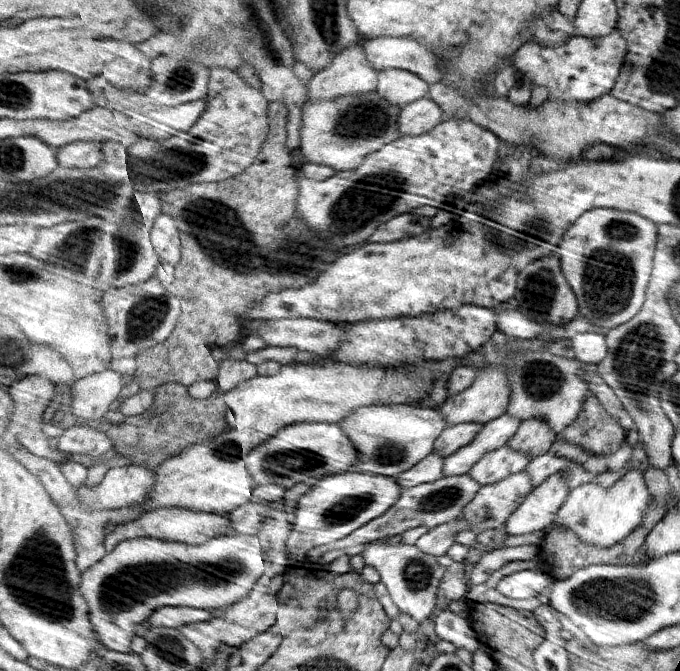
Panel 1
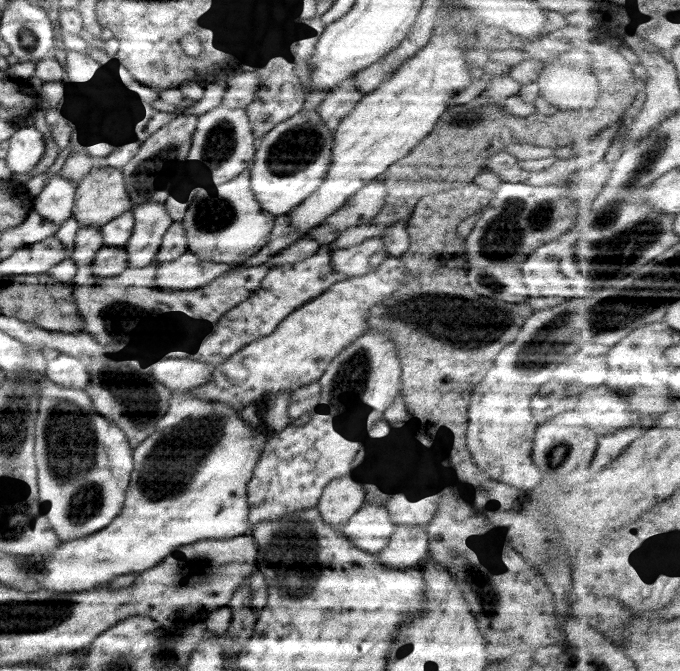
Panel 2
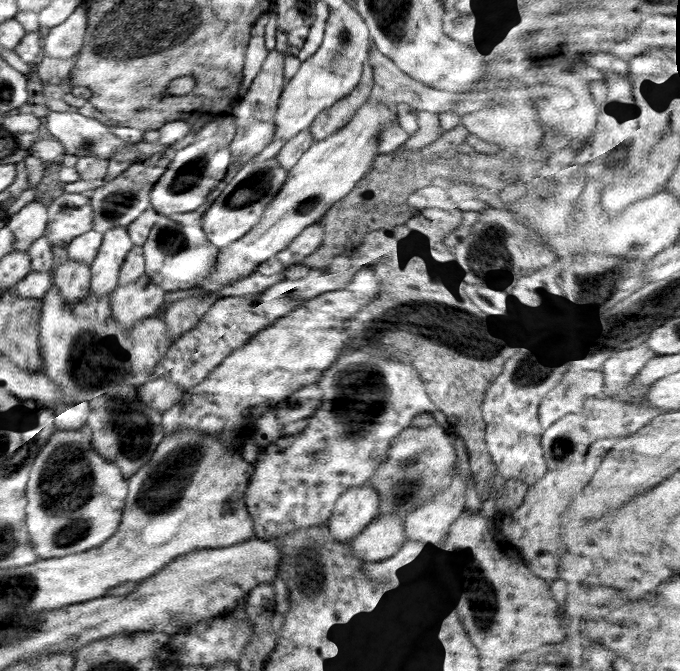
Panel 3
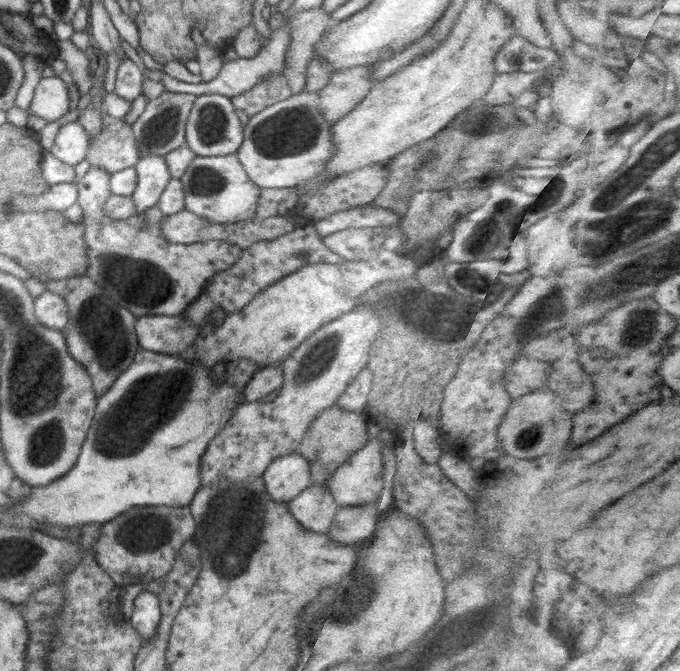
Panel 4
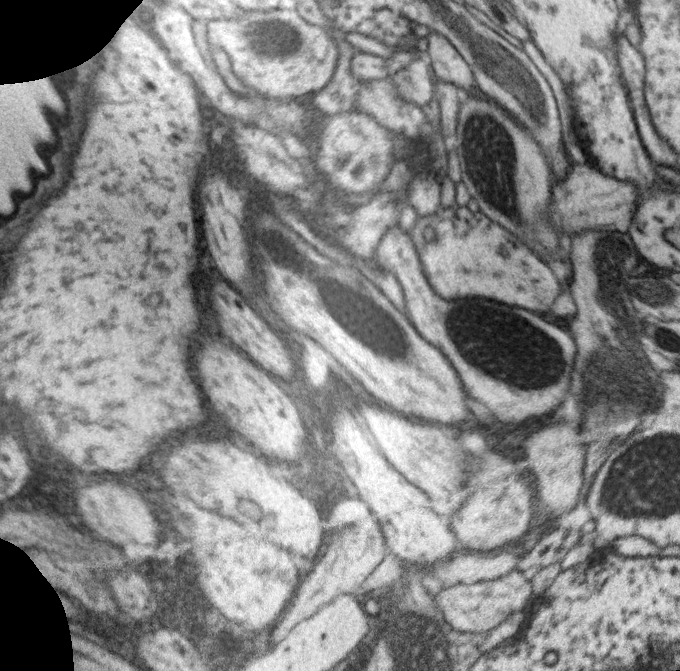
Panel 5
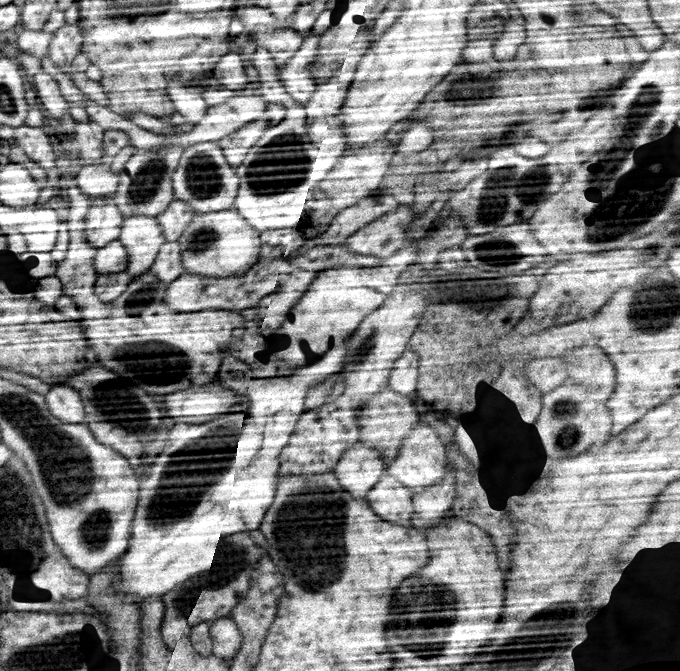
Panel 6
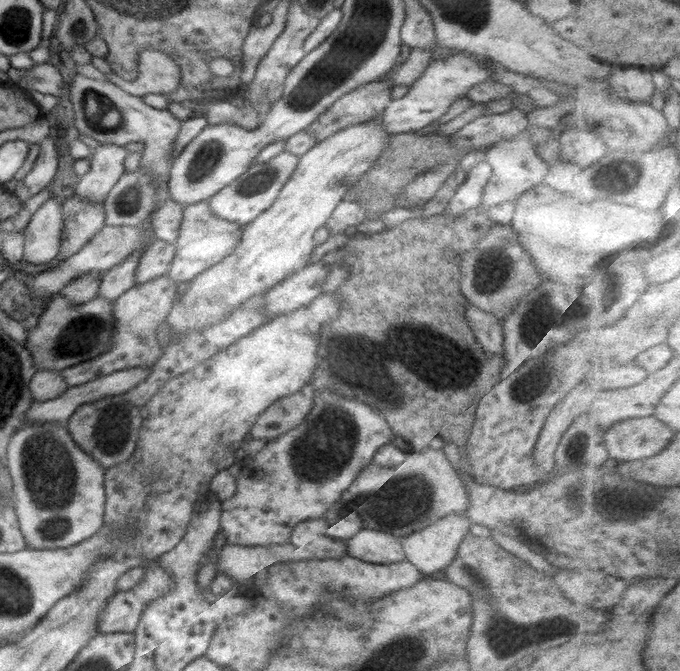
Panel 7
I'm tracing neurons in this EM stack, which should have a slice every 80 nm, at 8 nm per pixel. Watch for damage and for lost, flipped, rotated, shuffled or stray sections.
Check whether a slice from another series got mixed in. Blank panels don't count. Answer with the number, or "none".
5

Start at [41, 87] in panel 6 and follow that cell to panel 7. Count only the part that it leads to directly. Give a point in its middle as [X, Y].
[102, 111]

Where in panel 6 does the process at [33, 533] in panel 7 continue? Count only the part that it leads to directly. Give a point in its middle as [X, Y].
[89, 492]

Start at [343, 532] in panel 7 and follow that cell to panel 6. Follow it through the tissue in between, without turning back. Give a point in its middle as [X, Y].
[358, 467]

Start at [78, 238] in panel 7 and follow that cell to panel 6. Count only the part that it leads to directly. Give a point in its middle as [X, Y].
[102, 223]

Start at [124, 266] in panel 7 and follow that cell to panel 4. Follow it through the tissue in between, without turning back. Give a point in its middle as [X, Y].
[152, 173]

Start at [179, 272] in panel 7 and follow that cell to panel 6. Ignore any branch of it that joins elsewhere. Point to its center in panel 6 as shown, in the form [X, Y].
[219, 246]

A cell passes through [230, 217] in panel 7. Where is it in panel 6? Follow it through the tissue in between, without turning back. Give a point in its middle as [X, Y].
[283, 179]

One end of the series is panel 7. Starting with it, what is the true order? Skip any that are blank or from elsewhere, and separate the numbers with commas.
7, 1, 3, 2, 4, 6

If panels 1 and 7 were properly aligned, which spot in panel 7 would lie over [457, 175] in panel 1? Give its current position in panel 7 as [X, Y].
[248, 487]

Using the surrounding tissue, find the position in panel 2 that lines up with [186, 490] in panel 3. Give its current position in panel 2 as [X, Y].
[189, 474]

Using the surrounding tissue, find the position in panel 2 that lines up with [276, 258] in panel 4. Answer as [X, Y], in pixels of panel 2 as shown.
[294, 286]

